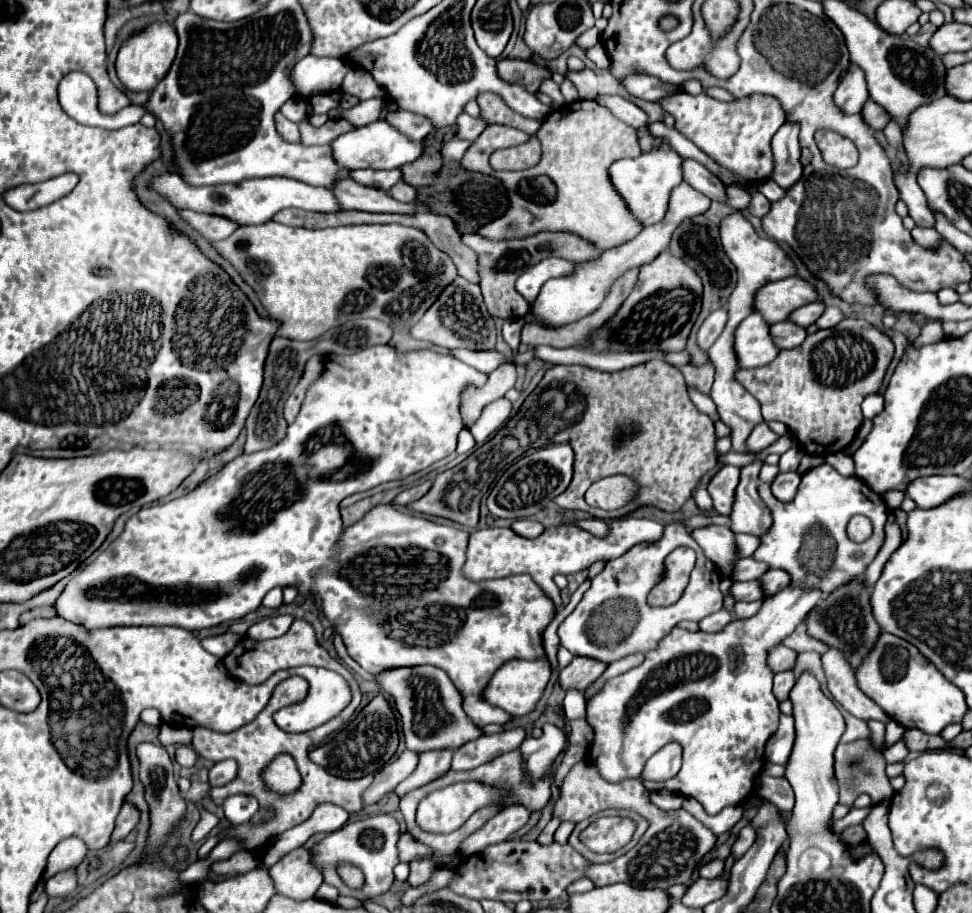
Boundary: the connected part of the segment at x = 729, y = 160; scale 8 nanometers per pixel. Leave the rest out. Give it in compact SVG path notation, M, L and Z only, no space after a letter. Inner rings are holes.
M681 91L679 95L667 95L667 99L661 99L659 105L675 117L679 133L691 139L723 169L729 169L749 185L759 185L773 175L771 139L787 121L787 115L781 103L771 99L771 95L747 95L743 99L723 103L711 99L707 93L689 95Z

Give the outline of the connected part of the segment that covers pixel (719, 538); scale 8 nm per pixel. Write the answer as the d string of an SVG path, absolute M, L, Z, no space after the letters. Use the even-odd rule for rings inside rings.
M699 527L691 531L691 537L697 541L697 545L703 549L705 557L725 569L725 573L731 573L733 561L735 561L735 541L733 531L723 527Z

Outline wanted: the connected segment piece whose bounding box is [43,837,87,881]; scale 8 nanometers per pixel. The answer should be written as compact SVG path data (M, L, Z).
M77 837L63 839L49 855L49 863L47 863L43 881L47 881L53 873L77 867L85 859L85 855L87 855L87 847L81 839L77 839Z

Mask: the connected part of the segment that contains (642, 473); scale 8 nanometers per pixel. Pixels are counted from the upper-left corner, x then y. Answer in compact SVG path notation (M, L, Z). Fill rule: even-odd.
M653 359L653 361L641 363L641 365L635 365L629 369L615 371L615 373L597 371L597 369L589 369L583 365L555 365L545 373L543 381L539 383L539 391L551 389L553 383L557 383L557 385L571 383L575 387L575 421L569 423L567 429L555 431L555 435L549 437L549 441L547 441L547 443L569 443L575 451L575 477L573 477L571 485L567 487L567 491L561 497L557 497L555 503L559 507L581 509L581 511L587 511L591 517L603 520L602 509L589 507L585 503L585 499L583 499L585 491L603 477L627 475L639 487L637 501L629 501L625 507L617 509L617 519L627 515L629 511L633 511L639 505L655 505L663 511L677 511L691 497L691 493L699 485L701 477L705 473L709 473L711 469L715 469L717 437L715 437L713 421L691 403L691 399L687 395L685 379L677 367L673 367L661 359ZM627 423L639 425L637 437L629 439L623 445L615 445L615 441L613 441L615 427L623 427Z

